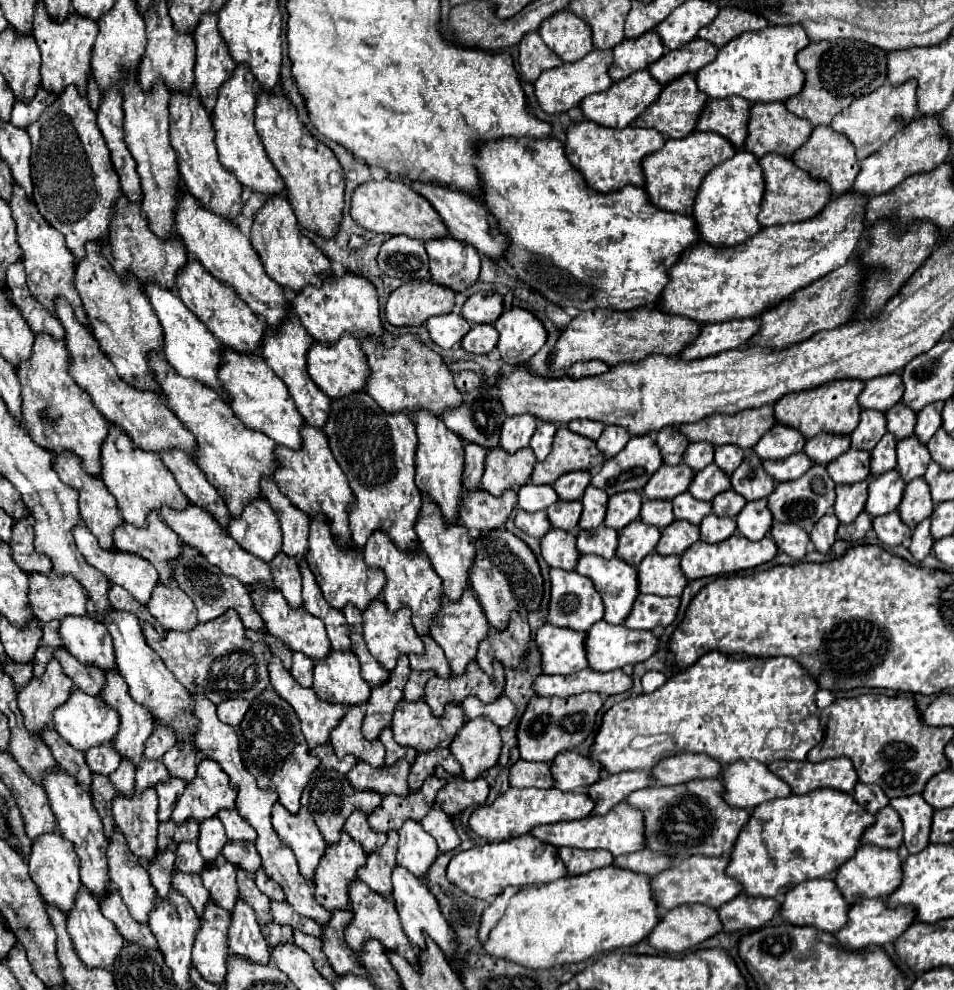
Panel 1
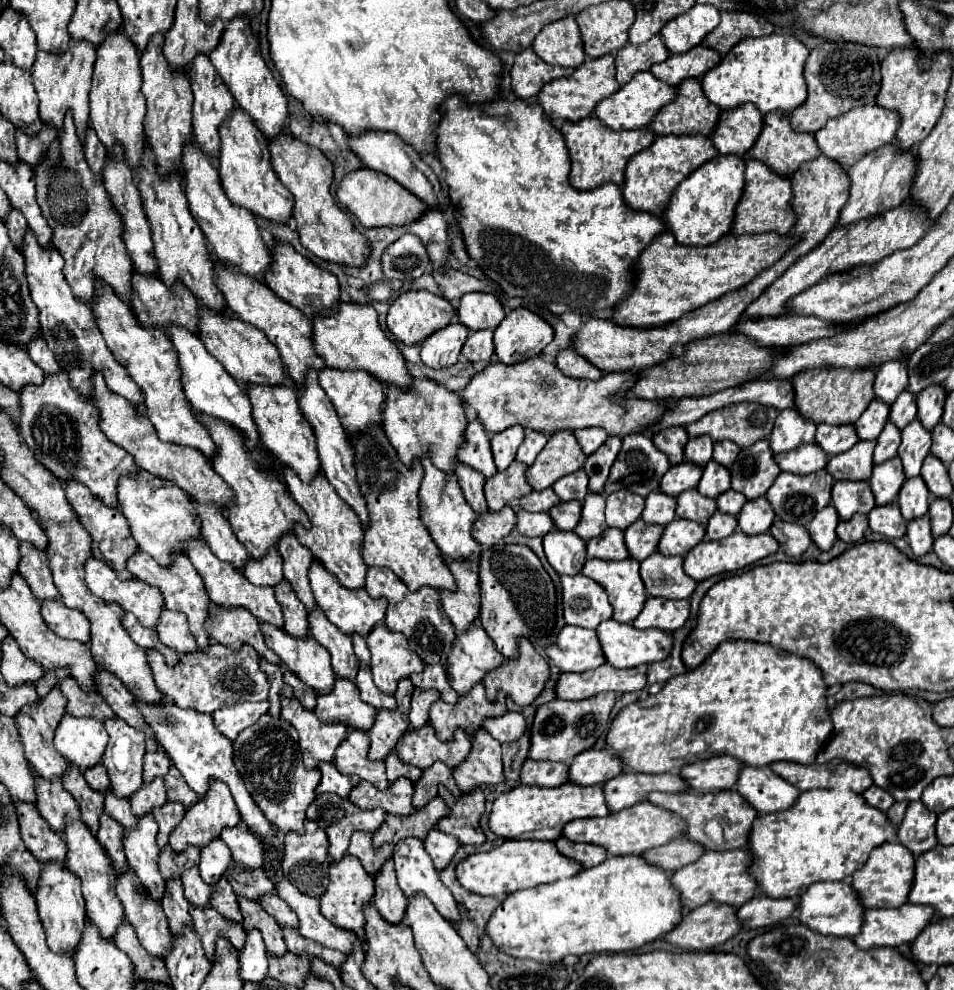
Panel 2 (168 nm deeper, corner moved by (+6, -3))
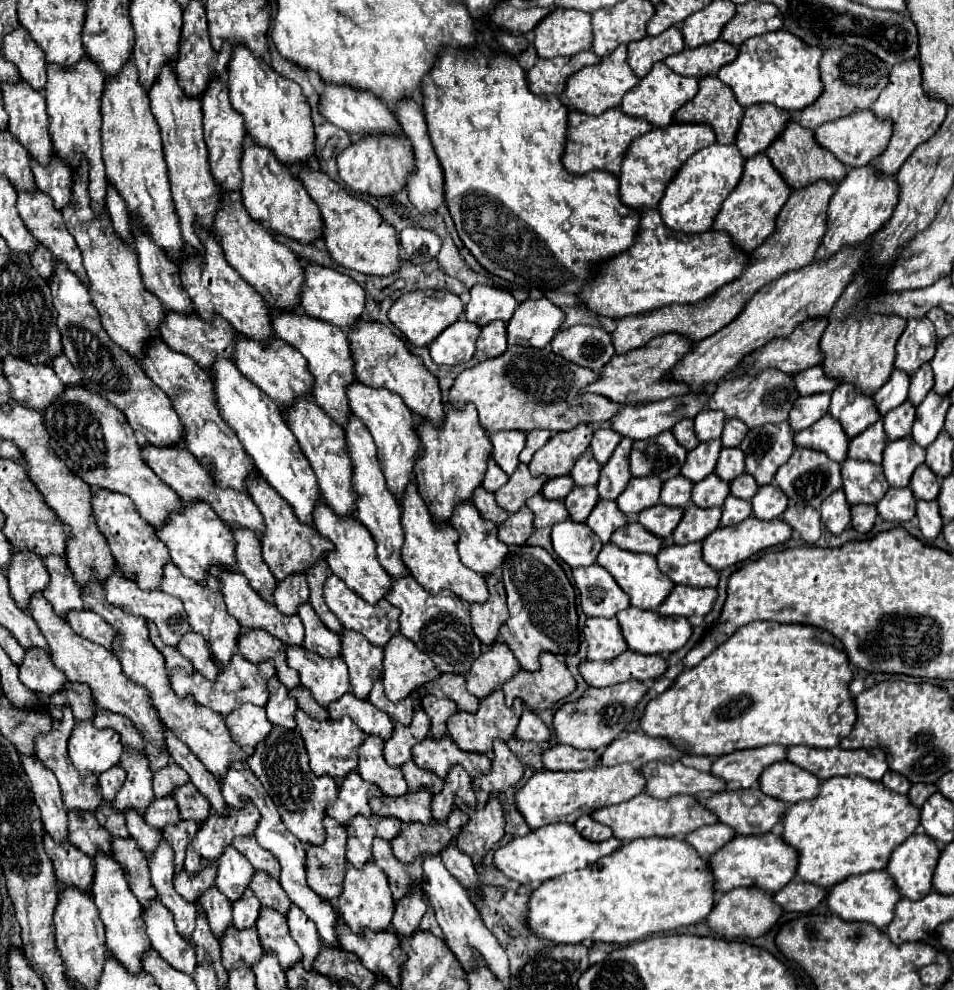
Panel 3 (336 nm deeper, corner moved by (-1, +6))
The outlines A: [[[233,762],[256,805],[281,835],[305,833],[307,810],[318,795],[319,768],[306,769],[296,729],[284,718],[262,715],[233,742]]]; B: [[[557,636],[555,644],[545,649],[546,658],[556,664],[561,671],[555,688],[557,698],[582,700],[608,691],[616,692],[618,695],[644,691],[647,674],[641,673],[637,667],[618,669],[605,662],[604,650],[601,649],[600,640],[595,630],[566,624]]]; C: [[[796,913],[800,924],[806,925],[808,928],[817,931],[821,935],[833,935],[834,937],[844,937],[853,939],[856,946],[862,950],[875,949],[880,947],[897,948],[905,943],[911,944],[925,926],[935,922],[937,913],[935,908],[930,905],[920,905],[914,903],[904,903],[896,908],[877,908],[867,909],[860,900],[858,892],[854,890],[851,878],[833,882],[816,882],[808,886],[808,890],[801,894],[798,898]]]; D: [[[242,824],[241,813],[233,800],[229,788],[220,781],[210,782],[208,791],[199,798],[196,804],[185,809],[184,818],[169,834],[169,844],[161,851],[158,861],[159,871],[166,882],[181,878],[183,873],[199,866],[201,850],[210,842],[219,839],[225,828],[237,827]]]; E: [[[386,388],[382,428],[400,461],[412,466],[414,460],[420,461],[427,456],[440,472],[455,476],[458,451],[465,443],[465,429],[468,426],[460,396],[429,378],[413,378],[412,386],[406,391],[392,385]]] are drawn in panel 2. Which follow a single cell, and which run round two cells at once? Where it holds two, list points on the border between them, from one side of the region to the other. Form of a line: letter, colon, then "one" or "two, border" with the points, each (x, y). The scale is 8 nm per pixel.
A: one
B: two, border (605, 662), (586, 671), (561, 672)
C: two, border (867, 909), (864, 912), (863, 924), (859, 932), (852, 938)
D: two, border (169, 844), (177, 853), (189, 845), (197, 846), (200, 850)
E: one

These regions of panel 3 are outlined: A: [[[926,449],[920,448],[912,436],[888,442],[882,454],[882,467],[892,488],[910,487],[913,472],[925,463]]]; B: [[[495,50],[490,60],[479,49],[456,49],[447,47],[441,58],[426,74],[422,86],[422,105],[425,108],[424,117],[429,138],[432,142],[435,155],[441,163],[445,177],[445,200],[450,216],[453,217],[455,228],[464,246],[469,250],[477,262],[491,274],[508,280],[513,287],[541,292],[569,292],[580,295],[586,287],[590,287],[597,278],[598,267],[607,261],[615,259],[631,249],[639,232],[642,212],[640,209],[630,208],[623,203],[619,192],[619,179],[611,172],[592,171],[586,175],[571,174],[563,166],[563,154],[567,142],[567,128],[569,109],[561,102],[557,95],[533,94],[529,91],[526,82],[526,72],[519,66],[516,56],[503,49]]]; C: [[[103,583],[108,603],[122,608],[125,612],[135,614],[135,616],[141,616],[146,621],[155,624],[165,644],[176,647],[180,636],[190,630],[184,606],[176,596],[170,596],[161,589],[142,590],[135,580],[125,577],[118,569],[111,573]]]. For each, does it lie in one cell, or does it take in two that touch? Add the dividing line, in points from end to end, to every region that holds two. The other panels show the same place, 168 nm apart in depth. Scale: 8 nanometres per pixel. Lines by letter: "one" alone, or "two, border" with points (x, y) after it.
A: one
B: one
C: one

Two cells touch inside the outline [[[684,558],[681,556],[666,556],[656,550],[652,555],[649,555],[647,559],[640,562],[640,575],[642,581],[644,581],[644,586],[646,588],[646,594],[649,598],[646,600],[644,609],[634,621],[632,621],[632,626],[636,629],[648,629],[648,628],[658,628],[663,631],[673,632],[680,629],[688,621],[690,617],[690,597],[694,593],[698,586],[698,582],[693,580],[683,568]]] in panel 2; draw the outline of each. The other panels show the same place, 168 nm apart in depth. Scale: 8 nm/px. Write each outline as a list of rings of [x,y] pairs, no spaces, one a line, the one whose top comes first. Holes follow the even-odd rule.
[[[656,550],[640,562],[640,575],[646,594],[664,599],[688,599],[694,593],[698,582],[683,568],[684,558],[666,556]]]
[[[649,596],[644,609],[632,626],[636,629],[658,628],[673,632],[680,629],[690,617],[690,599],[664,599]]]

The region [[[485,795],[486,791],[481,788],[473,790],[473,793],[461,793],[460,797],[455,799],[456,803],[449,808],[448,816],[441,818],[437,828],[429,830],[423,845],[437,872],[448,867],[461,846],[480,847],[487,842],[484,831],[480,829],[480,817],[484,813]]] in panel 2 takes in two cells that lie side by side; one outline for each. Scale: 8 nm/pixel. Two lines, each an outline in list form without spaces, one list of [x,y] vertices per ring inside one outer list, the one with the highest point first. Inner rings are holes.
[[[481,788],[473,790],[473,793],[461,793],[437,828],[456,837],[460,846],[484,845],[487,841],[484,831],[480,829],[480,817],[484,813],[485,795],[486,791]]]
[[[438,828],[429,830],[423,845],[426,852],[428,852],[428,856],[431,857],[437,872],[448,867],[456,856],[458,848],[461,847],[456,837],[443,833]]]

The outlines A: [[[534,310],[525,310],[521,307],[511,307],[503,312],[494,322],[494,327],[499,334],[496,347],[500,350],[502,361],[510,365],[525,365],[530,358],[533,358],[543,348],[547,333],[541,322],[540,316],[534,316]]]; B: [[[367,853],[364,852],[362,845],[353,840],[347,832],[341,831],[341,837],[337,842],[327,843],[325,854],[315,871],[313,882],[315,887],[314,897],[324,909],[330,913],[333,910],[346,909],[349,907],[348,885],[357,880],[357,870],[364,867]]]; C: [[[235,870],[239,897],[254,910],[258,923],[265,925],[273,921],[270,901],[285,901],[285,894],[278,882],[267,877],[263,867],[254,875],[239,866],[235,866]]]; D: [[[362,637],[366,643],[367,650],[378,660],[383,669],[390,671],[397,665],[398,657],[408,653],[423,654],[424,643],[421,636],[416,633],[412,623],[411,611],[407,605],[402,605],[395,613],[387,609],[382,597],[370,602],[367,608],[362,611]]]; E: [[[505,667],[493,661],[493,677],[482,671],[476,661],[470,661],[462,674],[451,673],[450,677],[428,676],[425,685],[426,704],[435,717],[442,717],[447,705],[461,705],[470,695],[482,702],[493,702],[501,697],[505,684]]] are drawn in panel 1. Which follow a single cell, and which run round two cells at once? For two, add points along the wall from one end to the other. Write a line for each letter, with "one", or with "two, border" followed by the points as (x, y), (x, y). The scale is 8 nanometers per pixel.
A: one
B: one
C: two, border (253, 875), (252, 879), (255, 885), (271, 899)
D: one
E: one

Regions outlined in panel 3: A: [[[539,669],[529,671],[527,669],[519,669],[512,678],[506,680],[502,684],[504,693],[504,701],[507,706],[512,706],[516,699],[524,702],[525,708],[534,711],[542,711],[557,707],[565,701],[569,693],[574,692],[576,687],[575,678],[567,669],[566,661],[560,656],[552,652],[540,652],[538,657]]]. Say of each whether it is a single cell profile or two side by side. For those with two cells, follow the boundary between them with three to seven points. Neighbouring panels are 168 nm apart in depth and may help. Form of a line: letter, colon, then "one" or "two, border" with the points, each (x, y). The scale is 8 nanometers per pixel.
A: one

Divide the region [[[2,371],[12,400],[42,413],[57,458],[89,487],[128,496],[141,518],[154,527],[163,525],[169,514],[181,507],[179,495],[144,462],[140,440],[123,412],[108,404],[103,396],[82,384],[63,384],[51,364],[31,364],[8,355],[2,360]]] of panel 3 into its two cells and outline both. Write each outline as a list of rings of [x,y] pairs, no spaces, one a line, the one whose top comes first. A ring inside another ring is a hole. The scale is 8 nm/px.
[[[8,355],[2,360],[2,371],[12,400],[39,413],[65,389],[66,384],[59,380],[51,364],[31,364],[25,359]]]
[[[82,384],[65,385],[63,393],[52,401],[51,405],[42,411],[43,423],[50,437],[50,445],[59,460],[89,487],[104,489],[110,492],[124,494],[132,500],[132,505],[141,518],[154,527],[163,525],[172,511],[181,507],[179,495],[175,493],[155,471],[144,462],[140,451],[140,440],[137,433],[129,426],[123,412],[108,404],[103,396],[85,388]]]

